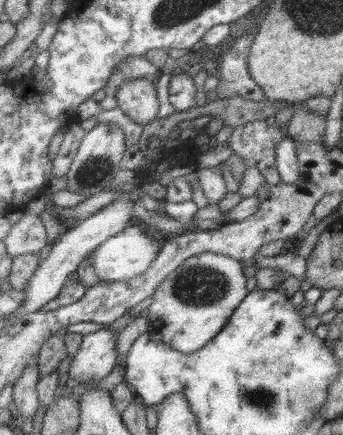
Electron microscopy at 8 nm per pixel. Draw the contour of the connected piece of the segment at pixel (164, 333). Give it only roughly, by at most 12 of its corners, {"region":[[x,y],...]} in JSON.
{"region":[[204,252],[158,284],[147,319],[200,350],[247,294],[241,262]]}

